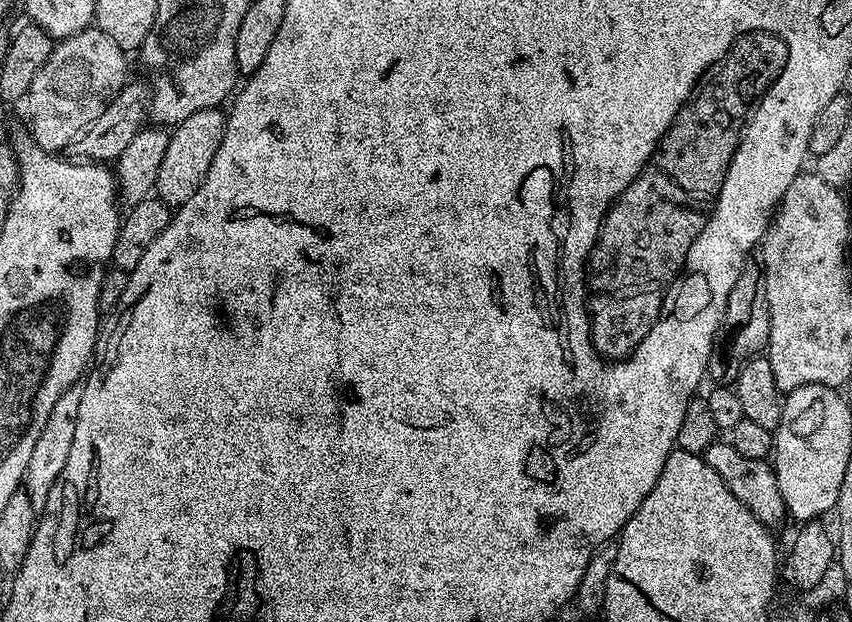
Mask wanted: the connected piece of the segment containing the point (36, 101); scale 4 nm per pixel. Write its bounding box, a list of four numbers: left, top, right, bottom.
[26,26,129,154]

